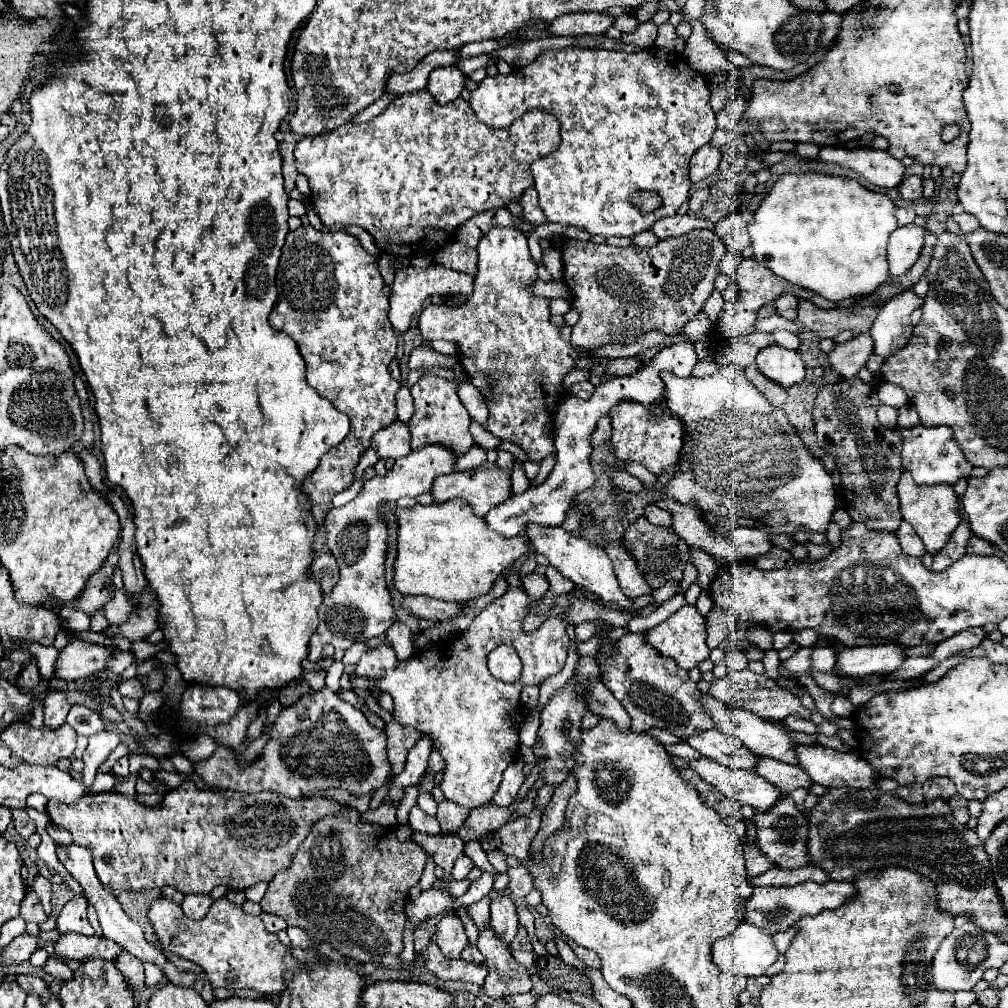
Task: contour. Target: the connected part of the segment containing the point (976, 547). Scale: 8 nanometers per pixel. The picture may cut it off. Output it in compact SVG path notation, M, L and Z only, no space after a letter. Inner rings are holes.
M971 536L969 540L969 548L967 548L967 554L977 554L977 556L991 556L993 554L993 546L977 536Z

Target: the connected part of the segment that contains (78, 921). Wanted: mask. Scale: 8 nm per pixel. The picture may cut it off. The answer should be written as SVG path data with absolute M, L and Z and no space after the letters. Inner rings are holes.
M77 894L73 900L65 904L57 918L57 930L61 934L75 932L83 936L93 936L93 928L87 920L87 898L85 894Z

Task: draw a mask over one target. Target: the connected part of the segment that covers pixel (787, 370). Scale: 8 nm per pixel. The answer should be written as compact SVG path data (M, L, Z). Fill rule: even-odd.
M769 346L761 350L757 356L757 368L761 370L763 376L767 376L771 382L783 388L801 384L801 380L807 374L801 354L781 346Z

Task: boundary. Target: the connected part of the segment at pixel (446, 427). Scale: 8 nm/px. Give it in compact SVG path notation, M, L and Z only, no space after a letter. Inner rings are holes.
M425 374L413 388L411 388L415 412L407 422L411 430L411 450L419 450L429 444L441 444L451 448L457 456L465 454L473 446L473 438L469 436L469 414L457 396L457 382L447 382L439 376Z

